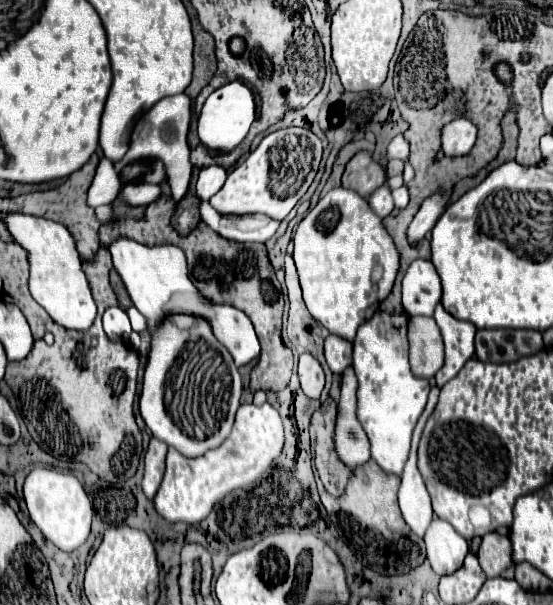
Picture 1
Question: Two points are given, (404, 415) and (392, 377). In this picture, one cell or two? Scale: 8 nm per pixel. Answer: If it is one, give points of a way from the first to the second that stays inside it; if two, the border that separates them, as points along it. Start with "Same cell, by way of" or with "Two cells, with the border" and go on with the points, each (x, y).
Same cell, by way of (403, 396)

